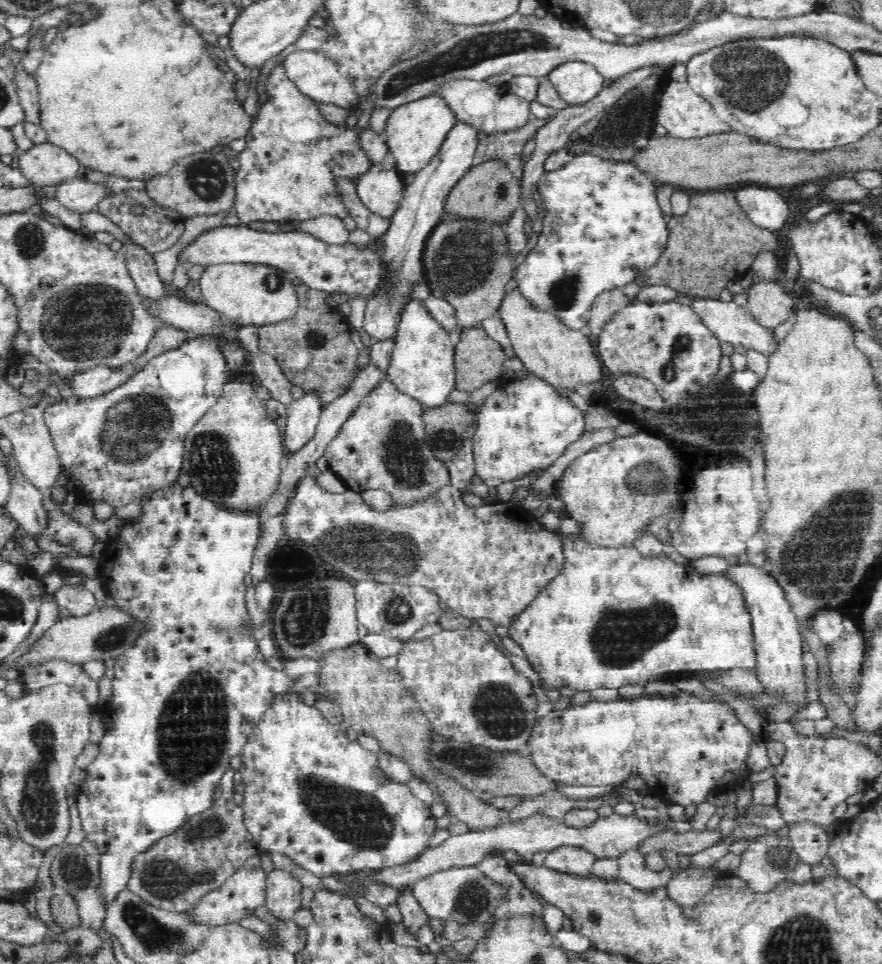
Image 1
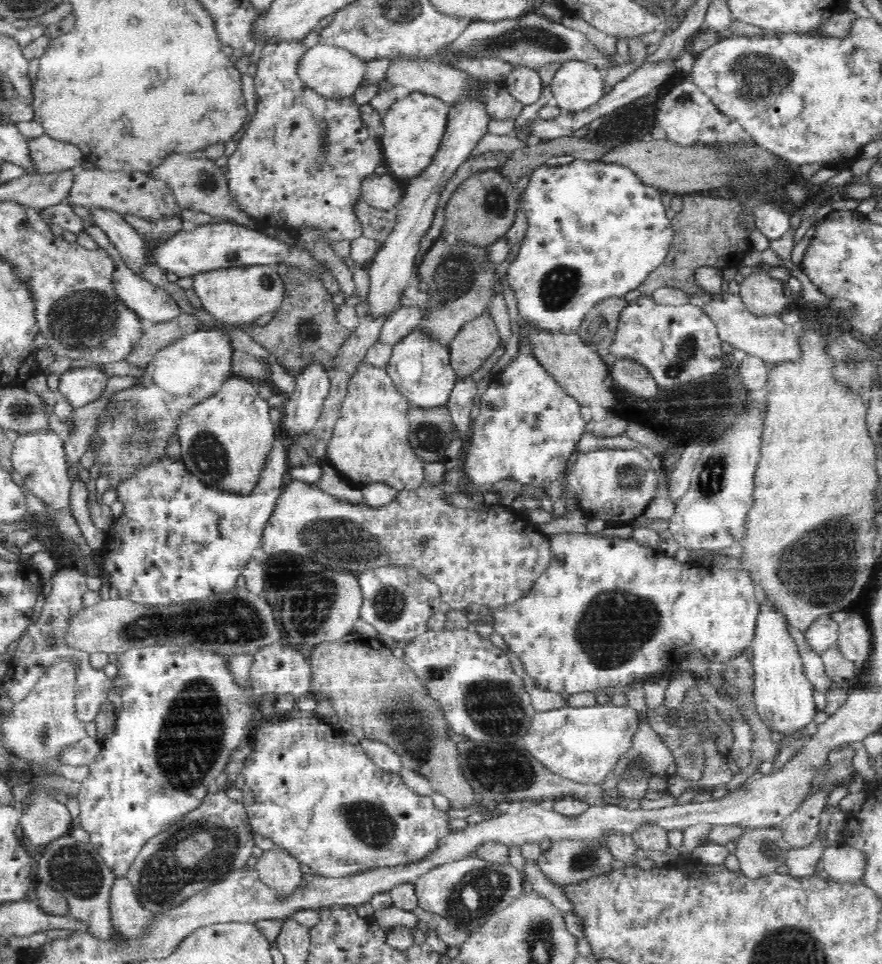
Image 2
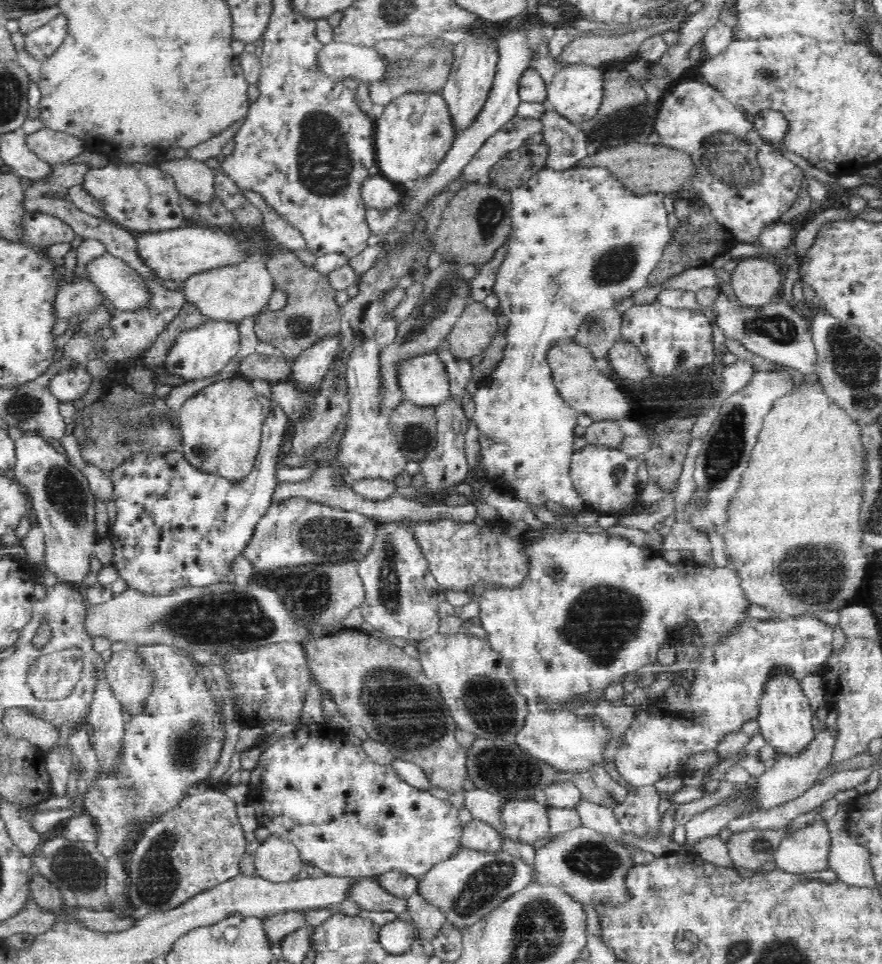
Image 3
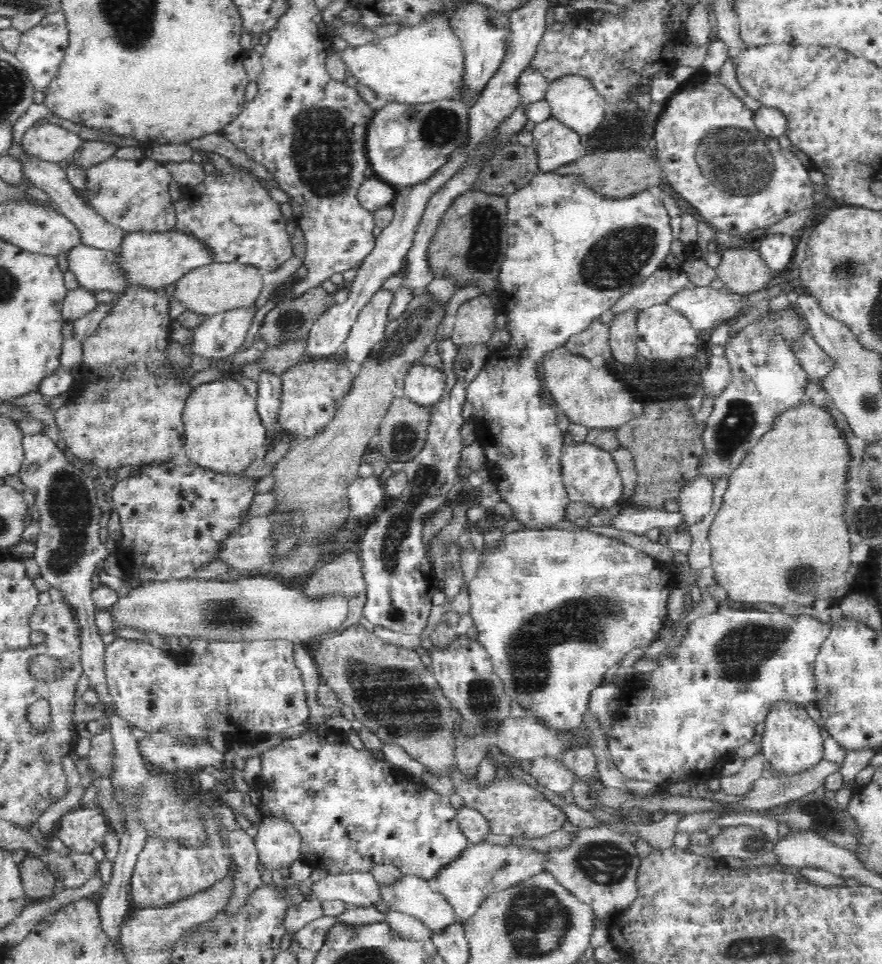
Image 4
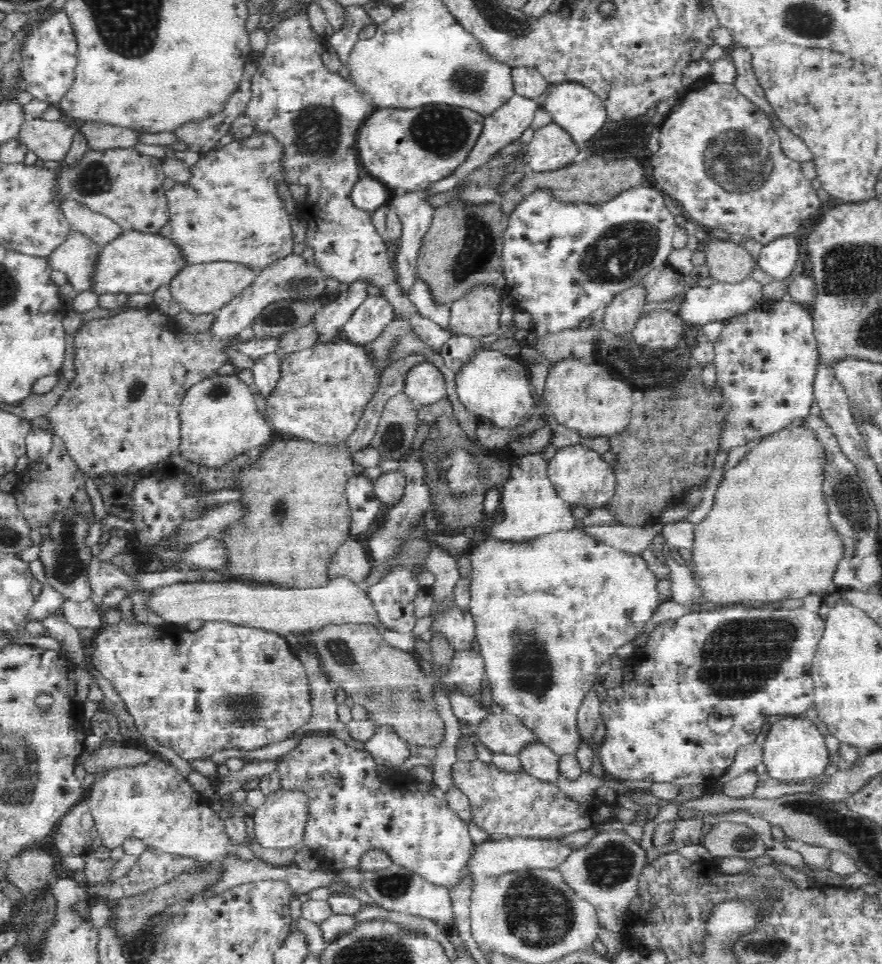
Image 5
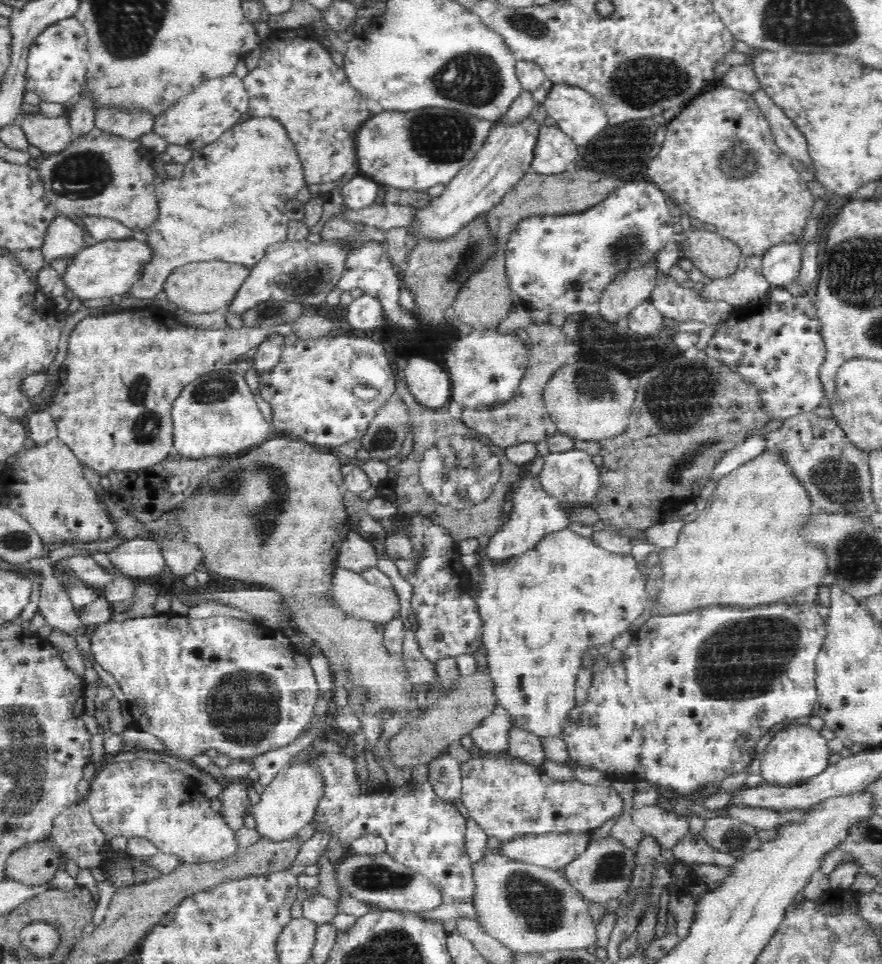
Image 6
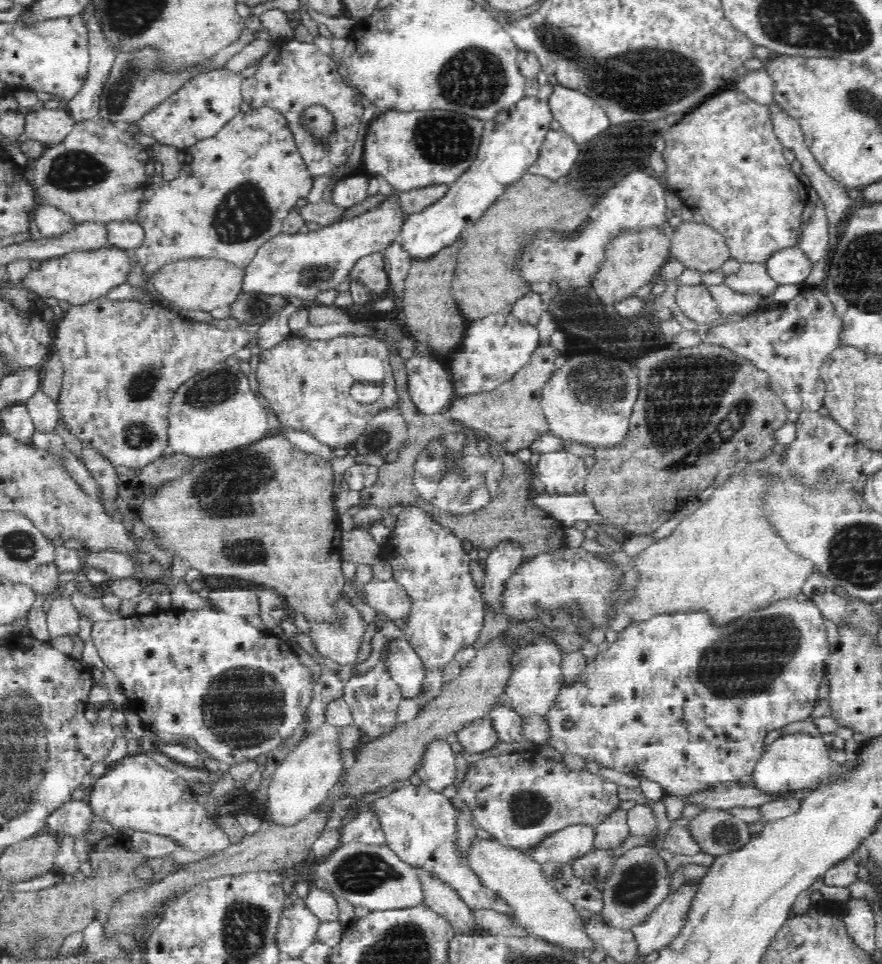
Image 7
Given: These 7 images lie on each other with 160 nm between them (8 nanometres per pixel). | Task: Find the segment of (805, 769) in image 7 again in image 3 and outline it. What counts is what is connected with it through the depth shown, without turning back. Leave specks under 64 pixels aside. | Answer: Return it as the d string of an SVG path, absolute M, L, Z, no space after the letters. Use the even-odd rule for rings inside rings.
M779 673L766 684L766 692L760 700L760 714L757 721L764 742L768 744L776 754L780 756L798 756L804 752L804 748L810 745L817 733L812 724L813 710L809 700L804 696L801 683L789 678L784 673Z

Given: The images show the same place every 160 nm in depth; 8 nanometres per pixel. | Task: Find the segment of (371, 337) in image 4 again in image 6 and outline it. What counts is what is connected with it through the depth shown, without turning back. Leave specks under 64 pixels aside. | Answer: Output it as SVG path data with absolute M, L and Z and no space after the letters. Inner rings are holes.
M362 294L349 304L347 319L352 330L361 330L364 334L370 335L384 324L381 302L374 296Z

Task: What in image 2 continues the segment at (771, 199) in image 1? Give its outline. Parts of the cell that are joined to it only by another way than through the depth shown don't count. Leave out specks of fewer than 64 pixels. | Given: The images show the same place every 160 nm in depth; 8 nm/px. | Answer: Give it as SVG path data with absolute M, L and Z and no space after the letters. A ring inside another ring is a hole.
M762 204L754 208L754 222L767 239L778 240L790 230L790 215L776 204Z

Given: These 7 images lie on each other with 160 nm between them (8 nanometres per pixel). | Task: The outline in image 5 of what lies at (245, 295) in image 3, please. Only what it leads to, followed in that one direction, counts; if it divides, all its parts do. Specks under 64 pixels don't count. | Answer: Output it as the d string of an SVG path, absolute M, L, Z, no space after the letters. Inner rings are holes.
M212 262L184 265L172 277L170 288L174 300L182 305L184 311L192 314L216 313L238 296L255 279L257 274L245 264L234 262Z

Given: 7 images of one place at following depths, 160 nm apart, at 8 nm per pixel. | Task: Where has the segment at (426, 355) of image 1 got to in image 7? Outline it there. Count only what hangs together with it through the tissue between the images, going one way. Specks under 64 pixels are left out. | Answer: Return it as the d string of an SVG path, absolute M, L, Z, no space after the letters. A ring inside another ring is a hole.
M413 355L405 360L407 389L415 408L424 416L444 412L455 398L455 386L448 366L431 356Z

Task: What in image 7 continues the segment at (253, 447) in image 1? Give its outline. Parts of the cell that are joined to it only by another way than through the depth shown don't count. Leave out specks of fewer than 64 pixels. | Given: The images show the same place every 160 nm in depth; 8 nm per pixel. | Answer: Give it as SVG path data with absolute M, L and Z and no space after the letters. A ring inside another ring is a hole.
M222 361L222 372L220 368L213 366L210 370L200 371L193 377L184 381L170 404L170 430L168 430L168 444L174 452L185 454L200 459L202 456L210 457L224 451L238 449L249 444L254 444L257 440L269 436L272 433L268 424L268 414L266 409L259 403L252 393L252 388L248 383L248 376L236 366L228 366L226 361Z

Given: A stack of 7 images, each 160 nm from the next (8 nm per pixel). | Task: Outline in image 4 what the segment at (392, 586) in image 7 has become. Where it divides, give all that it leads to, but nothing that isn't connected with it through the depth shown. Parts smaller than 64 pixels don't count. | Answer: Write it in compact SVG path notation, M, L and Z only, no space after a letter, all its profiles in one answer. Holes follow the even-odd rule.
M246 574L238 578L242 580L154 580L143 588L130 590L128 596L120 598L109 611L120 628L154 632L173 642L186 636L190 641L201 638L208 643L212 640L290 640L307 644L346 623L349 598L344 592L322 593L320 598L310 598L300 586L284 586L270 578L246 578Z

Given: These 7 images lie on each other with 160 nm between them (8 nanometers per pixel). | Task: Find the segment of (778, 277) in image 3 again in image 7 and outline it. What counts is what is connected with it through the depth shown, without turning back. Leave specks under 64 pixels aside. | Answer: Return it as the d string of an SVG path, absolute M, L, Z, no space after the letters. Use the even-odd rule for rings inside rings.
M682 221L671 235L669 259L700 272L720 270L730 260L725 238L707 224Z

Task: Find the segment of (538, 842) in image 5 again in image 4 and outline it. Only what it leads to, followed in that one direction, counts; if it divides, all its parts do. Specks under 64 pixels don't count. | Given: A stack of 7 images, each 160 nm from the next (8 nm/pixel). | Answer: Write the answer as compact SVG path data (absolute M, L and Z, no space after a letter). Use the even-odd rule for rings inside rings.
M487 842L476 843L466 848L452 864L448 864L432 884L454 907L456 921L463 923L474 914L490 891L508 888L534 874L543 872L548 860L550 860L548 851L540 852L530 846L517 846L512 843L508 846Z

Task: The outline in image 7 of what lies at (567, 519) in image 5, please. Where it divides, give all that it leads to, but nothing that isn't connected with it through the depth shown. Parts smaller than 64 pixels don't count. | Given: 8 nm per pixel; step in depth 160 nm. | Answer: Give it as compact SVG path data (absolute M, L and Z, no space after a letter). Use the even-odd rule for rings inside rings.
M501 542L489 552L482 573L482 601L486 612L502 615L505 612L506 582L516 574L523 563L519 544Z

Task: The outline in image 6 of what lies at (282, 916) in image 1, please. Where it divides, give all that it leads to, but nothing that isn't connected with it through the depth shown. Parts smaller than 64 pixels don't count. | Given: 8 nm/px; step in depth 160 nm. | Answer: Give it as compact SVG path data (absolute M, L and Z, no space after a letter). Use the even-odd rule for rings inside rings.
M310 761L296 762L287 765L277 772L273 779L264 785L260 802L250 806L254 816L257 832L274 841L281 841L294 836L306 824L313 821L319 802L324 796L324 775L320 765L312 765Z

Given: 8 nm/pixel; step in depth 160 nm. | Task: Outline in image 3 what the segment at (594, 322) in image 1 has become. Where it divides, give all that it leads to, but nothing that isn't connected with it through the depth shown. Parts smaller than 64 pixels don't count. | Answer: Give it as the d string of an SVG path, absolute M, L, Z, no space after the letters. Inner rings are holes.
M615 308L592 312L586 316L572 340L590 350L594 358L608 358L608 348L621 335L622 315Z

